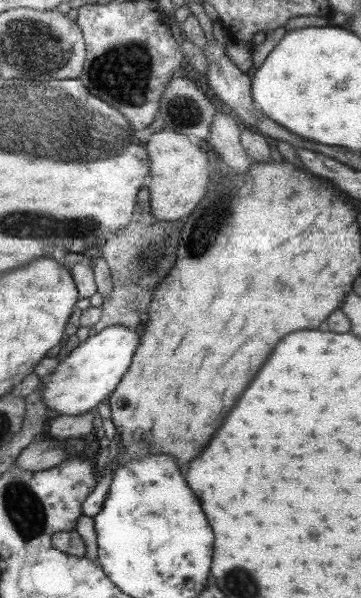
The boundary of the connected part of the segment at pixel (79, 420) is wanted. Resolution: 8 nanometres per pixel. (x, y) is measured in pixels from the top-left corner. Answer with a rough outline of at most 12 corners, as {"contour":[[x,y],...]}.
{"contour":[[94,412],[54,415],[46,432],[57,439],[82,438]]}

